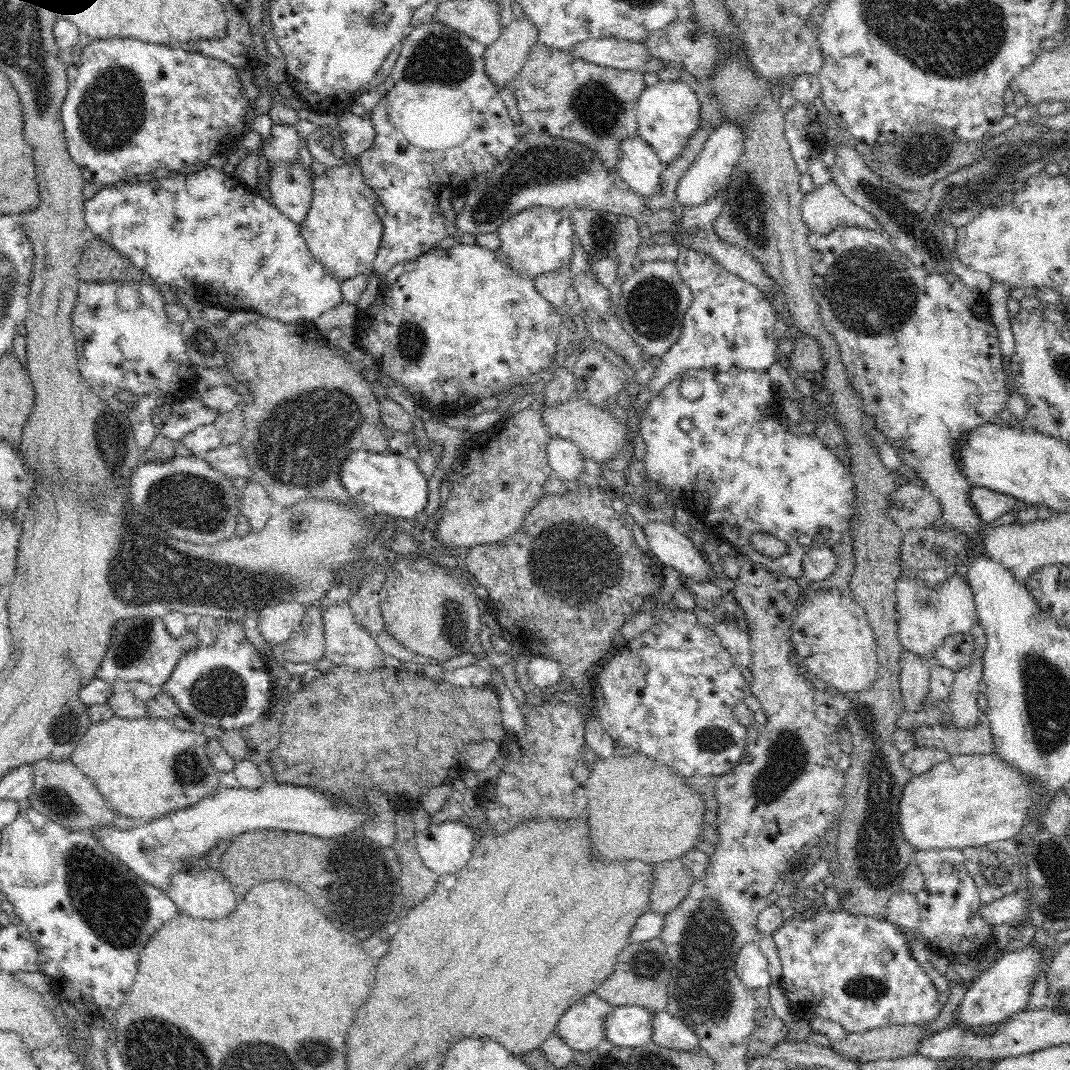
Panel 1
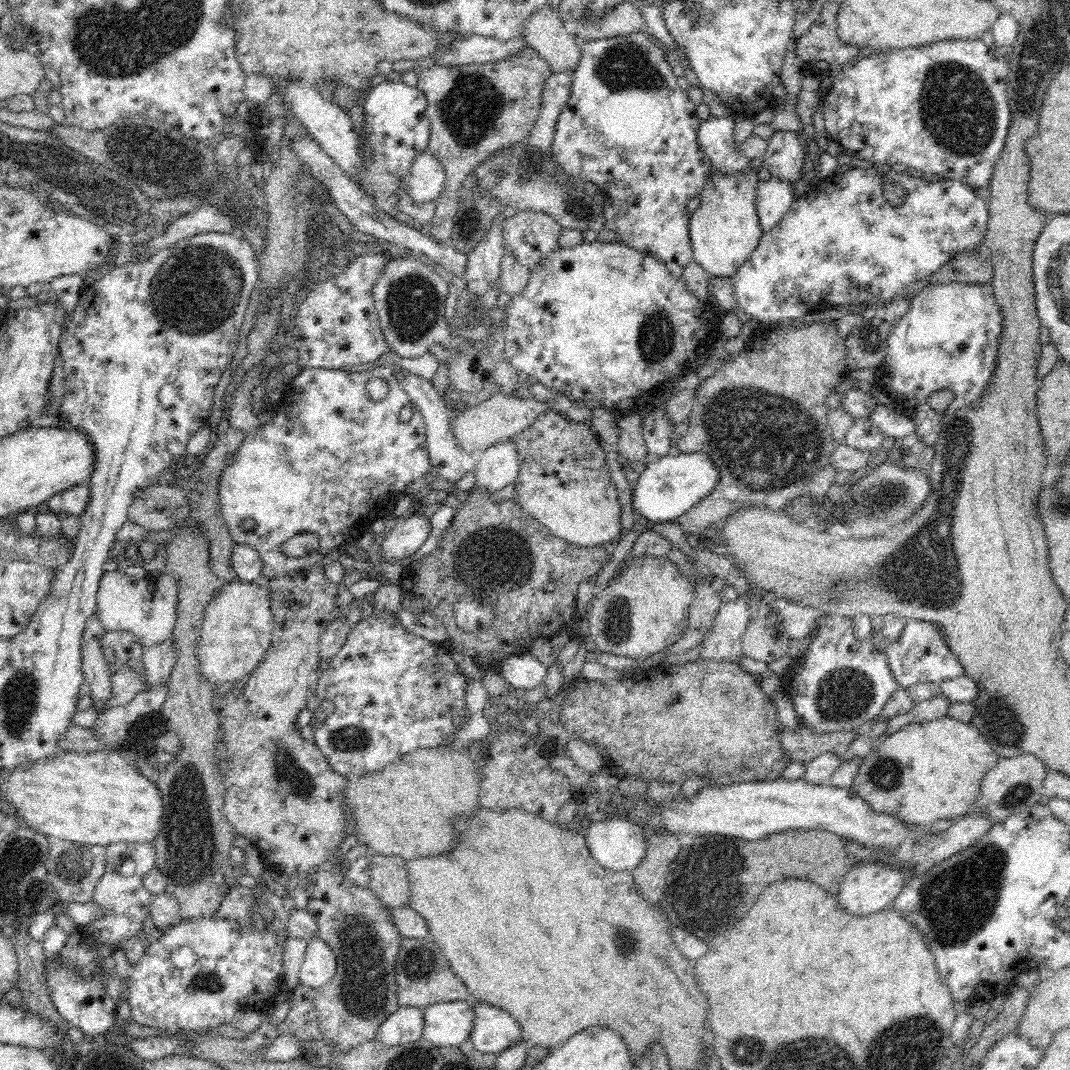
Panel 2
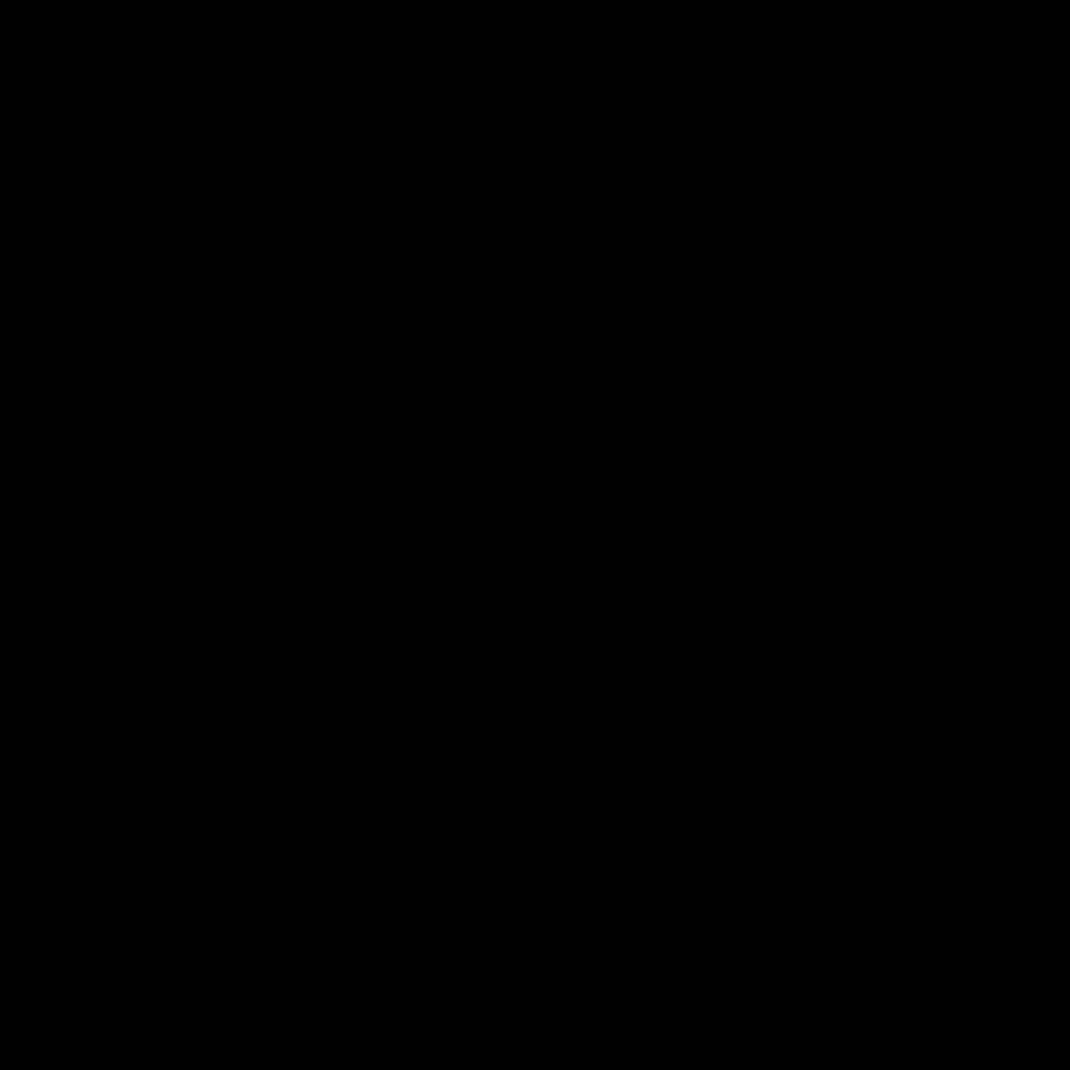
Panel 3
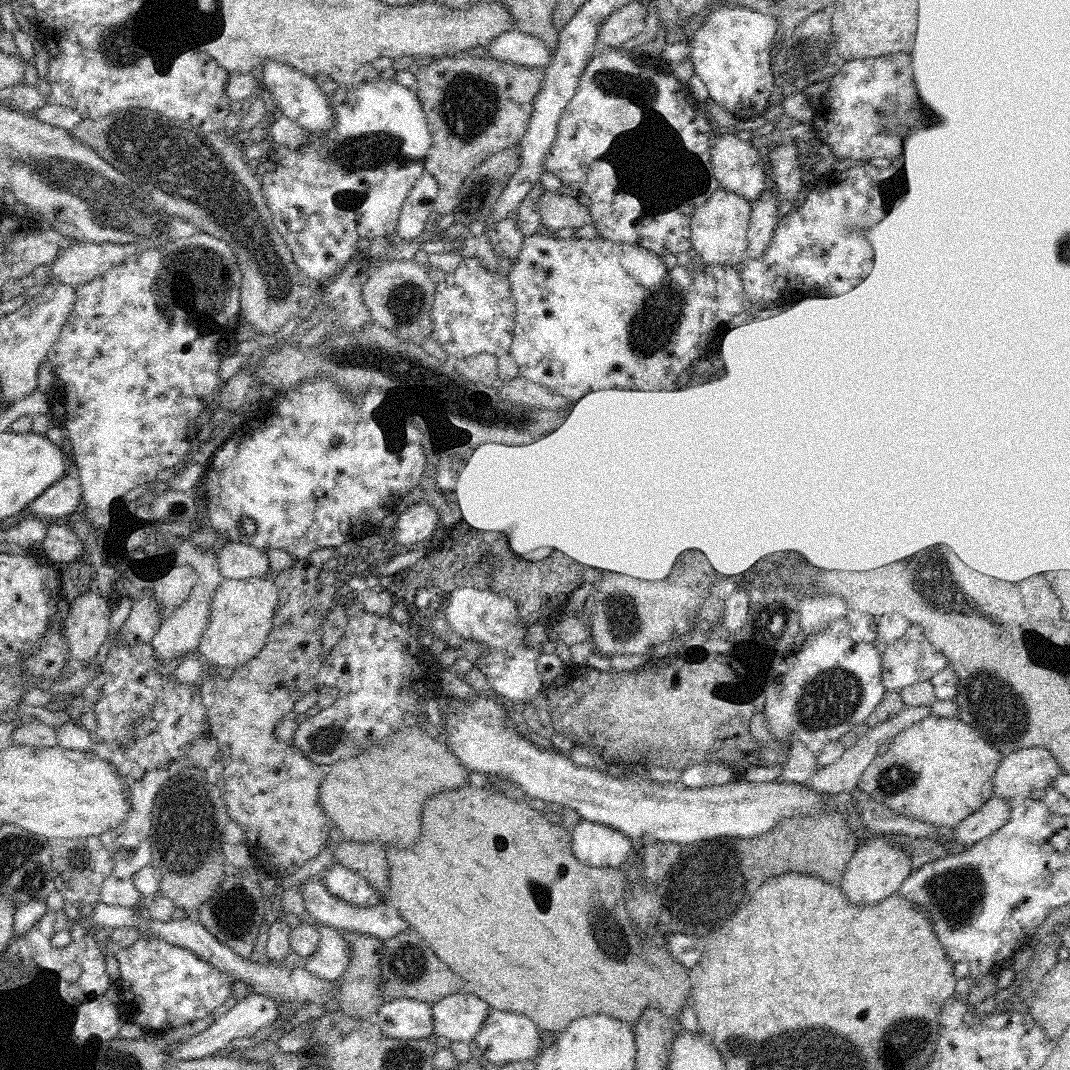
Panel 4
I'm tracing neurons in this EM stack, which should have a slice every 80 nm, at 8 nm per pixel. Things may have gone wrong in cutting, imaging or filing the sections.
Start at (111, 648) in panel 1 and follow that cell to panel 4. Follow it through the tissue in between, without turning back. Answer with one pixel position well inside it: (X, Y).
(911, 659)

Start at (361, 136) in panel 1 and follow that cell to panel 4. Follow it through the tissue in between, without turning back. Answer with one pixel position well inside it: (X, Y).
(735, 164)

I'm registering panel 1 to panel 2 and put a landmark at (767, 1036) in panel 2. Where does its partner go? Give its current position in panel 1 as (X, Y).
(302, 1036)

